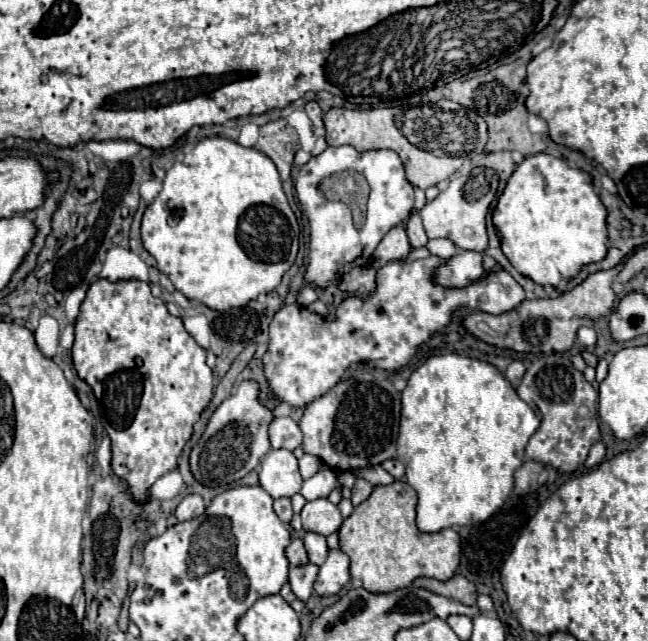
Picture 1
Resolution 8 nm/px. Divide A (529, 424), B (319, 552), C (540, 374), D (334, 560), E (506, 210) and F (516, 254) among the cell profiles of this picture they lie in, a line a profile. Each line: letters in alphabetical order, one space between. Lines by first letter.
A
B
C
D
E F

